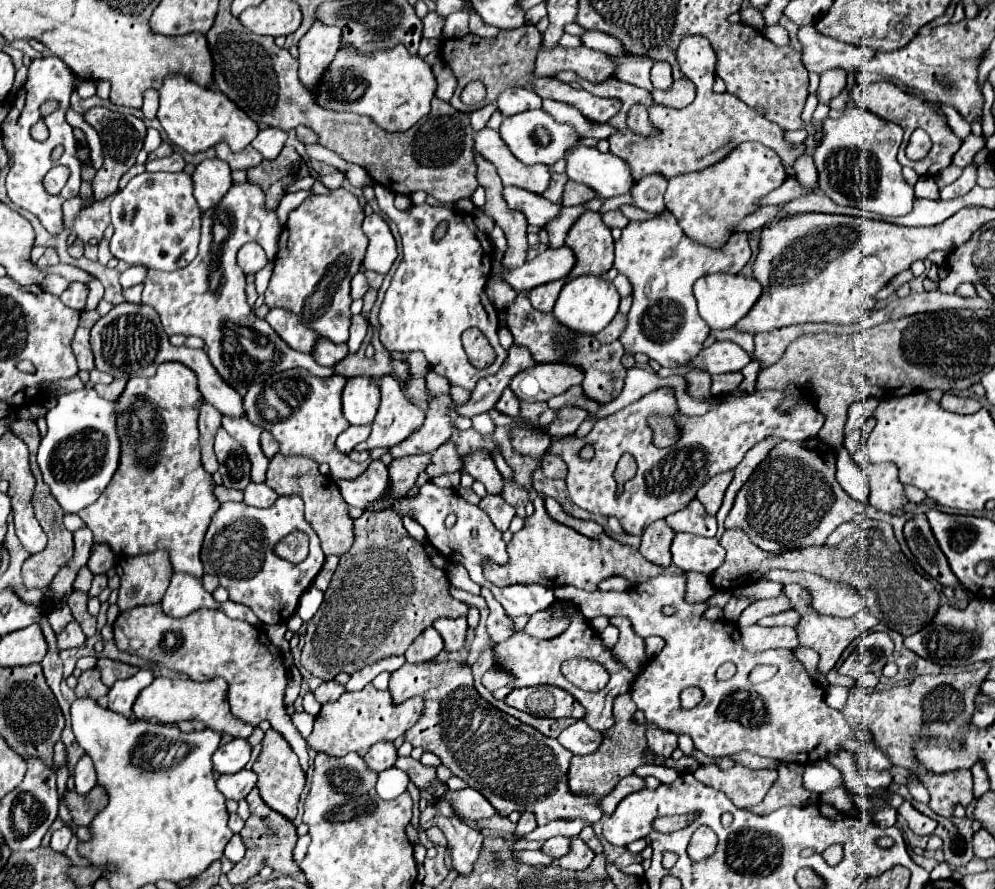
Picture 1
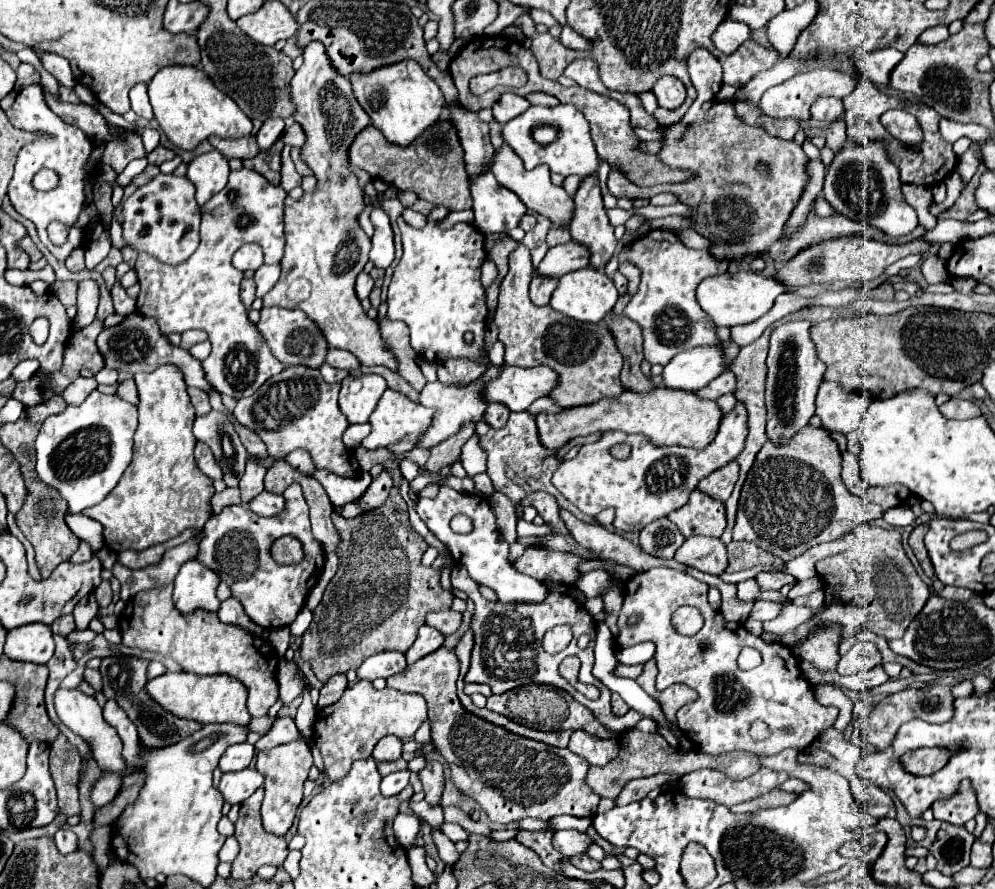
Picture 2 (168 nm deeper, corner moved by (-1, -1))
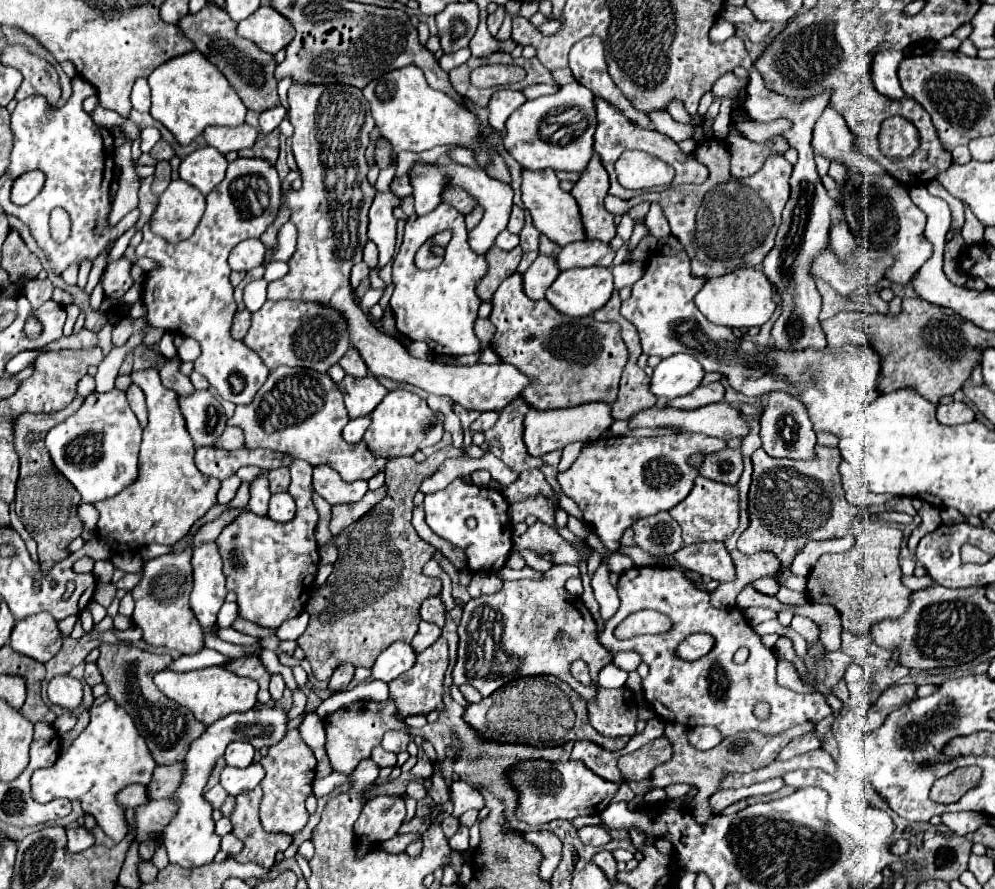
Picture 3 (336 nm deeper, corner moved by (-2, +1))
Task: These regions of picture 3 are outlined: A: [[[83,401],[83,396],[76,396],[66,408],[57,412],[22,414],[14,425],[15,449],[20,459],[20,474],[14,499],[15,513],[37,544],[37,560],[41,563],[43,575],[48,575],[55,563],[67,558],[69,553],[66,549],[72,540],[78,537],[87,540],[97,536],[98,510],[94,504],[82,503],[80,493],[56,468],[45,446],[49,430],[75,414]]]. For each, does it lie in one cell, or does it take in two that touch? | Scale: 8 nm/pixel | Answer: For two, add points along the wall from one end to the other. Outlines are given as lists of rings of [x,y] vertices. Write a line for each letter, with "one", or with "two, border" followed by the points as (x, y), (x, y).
A: two, border (81, 502), (77, 506), (77, 515), (83, 523), (81, 536)

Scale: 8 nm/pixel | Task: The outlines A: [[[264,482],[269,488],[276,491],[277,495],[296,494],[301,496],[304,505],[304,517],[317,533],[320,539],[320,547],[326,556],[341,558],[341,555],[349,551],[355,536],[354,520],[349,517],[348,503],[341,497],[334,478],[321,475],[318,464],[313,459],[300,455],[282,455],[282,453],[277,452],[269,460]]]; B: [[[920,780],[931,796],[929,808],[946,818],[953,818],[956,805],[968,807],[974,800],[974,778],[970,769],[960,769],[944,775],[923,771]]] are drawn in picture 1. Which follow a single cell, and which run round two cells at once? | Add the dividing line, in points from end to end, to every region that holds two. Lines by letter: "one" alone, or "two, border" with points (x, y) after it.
A: one
B: one

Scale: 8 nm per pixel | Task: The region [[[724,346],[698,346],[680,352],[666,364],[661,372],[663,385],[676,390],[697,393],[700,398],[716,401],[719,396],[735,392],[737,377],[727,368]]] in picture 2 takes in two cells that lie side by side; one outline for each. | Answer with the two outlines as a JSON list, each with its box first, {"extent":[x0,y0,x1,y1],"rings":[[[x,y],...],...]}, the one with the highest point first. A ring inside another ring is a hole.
[{"extent":[661,344,728,393],"rings":[[[722,344],[698,346],[676,354],[661,372],[663,385],[698,393],[728,369],[724,348]]]},{"extent":[697,368,737,401],"rings":[[[728,368],[725,372],[722,372],[721,376],[718,376],[718,379],[710,381],[697,394],[700,398],[716,401],[723,394],[735,392],[735,388],[737,388],[737,377]]]}]

